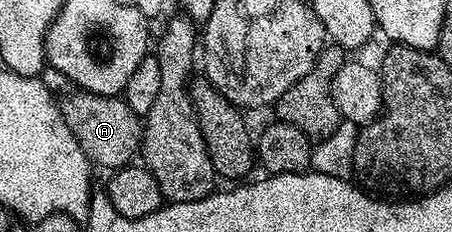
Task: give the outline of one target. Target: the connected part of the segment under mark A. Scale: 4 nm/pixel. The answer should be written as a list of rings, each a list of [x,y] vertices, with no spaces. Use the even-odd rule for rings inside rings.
[[[77,89],[68,99],[60,102],[60,111],[74,132],[74,140],[86,152],[89,162],[97,167],[105,166],[108,172],[115,172],[121,166],[127,166],[132,158],[141,153],[144,140],[144,123],[141,115],[135,114],[124,103],[123,97],[111,94],[91,94],[89,90]]]

